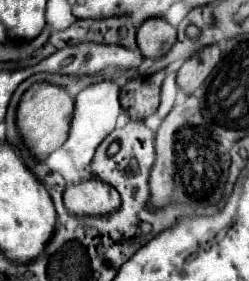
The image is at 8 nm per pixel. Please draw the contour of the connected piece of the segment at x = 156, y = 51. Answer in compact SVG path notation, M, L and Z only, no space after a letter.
M150 18L140 26L136 40L142 58L162 58L176 42L176 28L162 18Z

